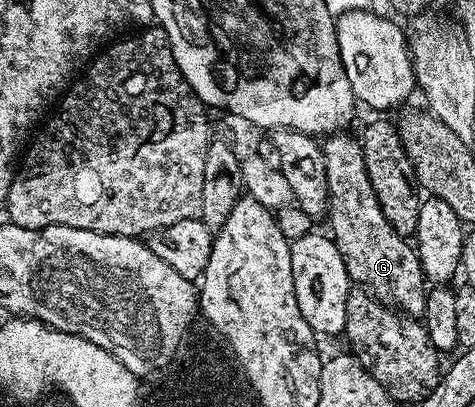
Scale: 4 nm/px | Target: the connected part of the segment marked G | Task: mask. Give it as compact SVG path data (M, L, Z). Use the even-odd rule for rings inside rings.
M348 132L325 137L322 158L324 183L328 185L327 229L346 264L349 279L386 306L408 316L423 315L426 279L415 245L405 235L394 232L390 220L382 216L378 196L374 196L370 176L366 176L366 160L359 141L352 139Z

